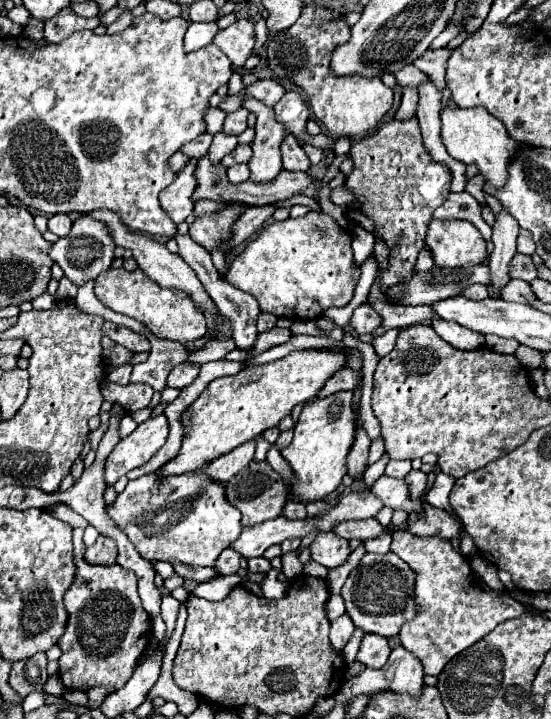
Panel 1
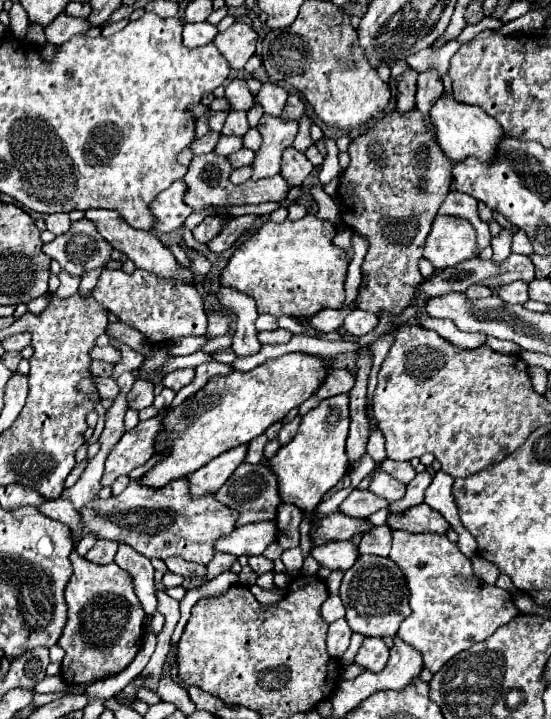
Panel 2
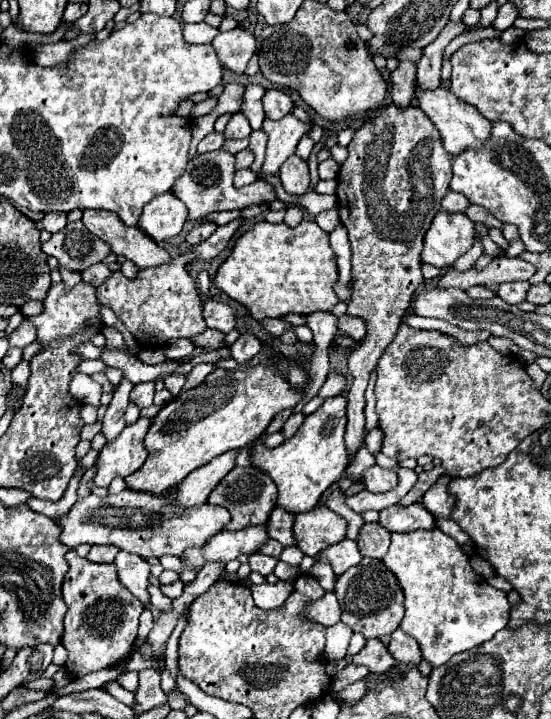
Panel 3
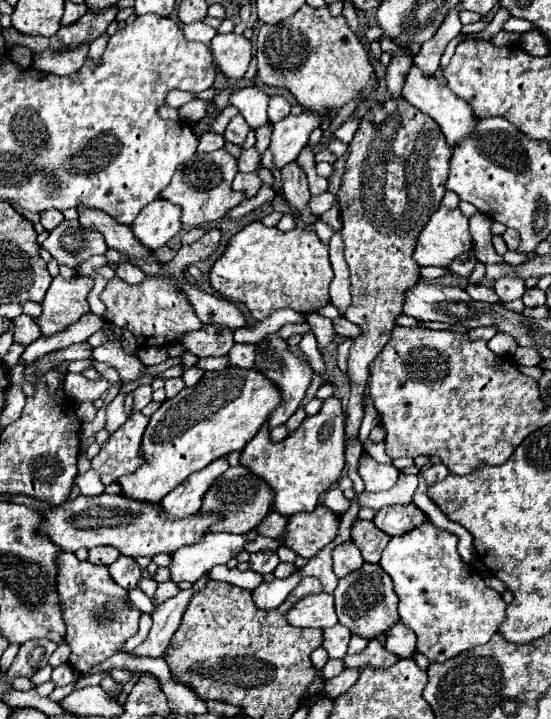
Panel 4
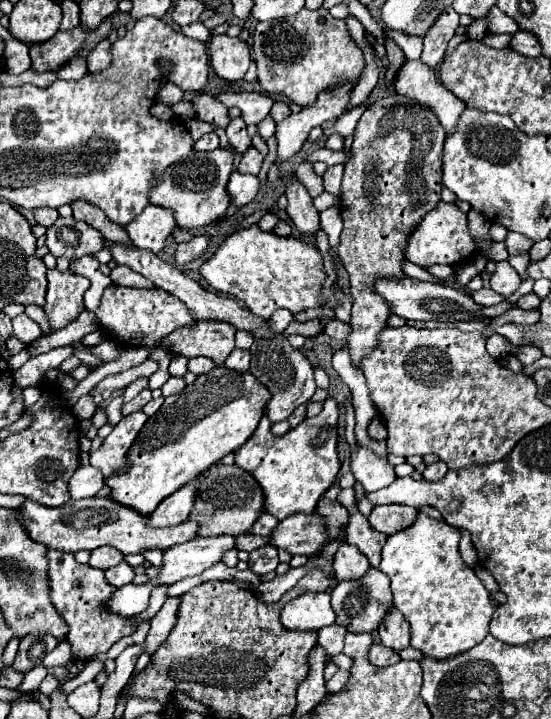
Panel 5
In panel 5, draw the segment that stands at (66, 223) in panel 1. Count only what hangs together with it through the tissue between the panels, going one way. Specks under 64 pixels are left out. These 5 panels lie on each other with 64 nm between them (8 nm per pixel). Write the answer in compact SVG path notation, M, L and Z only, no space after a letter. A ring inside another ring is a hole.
M36 208L34 210L34 218L36 218L36 222L38 224L42 224L42 226L52 226L54 224L54 220L58 218L58 212L54 210L54 208Z

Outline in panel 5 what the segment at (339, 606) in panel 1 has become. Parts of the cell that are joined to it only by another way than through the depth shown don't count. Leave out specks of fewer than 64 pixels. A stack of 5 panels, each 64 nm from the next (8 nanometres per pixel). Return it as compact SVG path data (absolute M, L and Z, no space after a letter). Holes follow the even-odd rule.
M302 594L282 608L280 622L288 630L320 630L334 624L334 610L330 608L330 594Z

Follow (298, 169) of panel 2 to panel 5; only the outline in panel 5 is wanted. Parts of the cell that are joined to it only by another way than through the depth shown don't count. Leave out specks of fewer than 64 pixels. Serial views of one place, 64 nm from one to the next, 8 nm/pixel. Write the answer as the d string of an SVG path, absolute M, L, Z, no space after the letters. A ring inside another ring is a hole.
M292 178L290 184L286 186L286 198L288 198L288 216L296 230L304 238L314 238L316 232L320 230L320 216L316 206L312 204L312 198L308 196L306 188Z

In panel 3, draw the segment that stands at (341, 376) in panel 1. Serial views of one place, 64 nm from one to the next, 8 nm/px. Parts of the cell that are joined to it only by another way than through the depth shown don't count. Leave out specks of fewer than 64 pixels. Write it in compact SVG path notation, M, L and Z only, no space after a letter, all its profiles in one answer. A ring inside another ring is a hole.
M328 374L328 378L326 378L326 382L324 382L324 386L320 388L320 392L318 392L318 396L320 398L330 398L330 396L338 396L340 392L342 392L342 388L344 388L344 376L342 374Z

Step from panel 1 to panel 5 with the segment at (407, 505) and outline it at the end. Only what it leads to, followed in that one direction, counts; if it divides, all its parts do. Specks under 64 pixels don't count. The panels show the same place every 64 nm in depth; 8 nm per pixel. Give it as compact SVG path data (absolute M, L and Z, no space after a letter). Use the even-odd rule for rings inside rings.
M356 444L350 454L350 470L366 492L376 492L396 480L394 466L390 466L386 458L376 456L370 448L360 444Z

